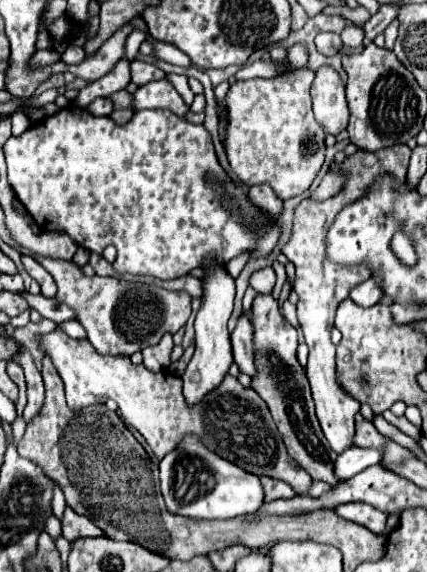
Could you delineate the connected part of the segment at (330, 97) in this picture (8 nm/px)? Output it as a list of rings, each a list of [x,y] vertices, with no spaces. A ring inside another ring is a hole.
[[[324,65],[316,71],[314,79],[314,115],[316,121],[330,133],[338,135],[348,125],[348,103],[340,75]]]

